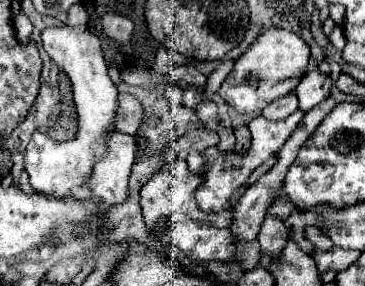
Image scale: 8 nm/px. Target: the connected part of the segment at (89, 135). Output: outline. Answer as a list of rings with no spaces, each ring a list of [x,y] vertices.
[[[46,28],[42,32],[42,44],[48,56],[56,64],[62,64],[62,70],[72,82],[74,104],[78,110],[78,136],[68,142],[56,142],[50,138],[46,129],[39,129],[34,132],[26,148],[24,168],[36,192],[58,200],[68,200],[74,198],[74,188],[82,188],[88,182],[94,164],[102,158],[102,154],[106,154],[104,140],[116,122],[118,90],[108,76],[108,66],[104,62],[100,40],[86,28]]]

